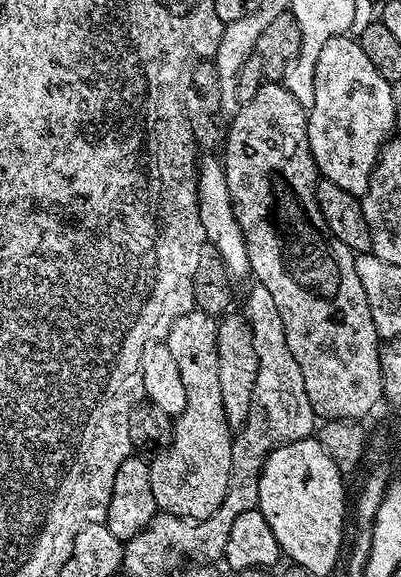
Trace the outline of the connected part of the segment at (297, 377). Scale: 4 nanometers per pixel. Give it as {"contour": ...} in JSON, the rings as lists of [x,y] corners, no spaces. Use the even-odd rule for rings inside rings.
{"contour":[[[257,283],[245,301],[244,312],[253,332],[253,342],[257,352],[257,378],[251,411],[247,415],[245,424],[233,438],[231,447],[233,466],[227,495],[219,511],[215,511],[215,515],[211,515],[203,523],[186,524],[185,533],[181,530],[183,521],[180,517],[176,517],[174,521],[165,521],[165,525],[161,525],[161,533],[165,533],[169,541],[174,541],[182,550],[194,549],[201,559],[220,558],[225,552],[225,537],[231,535],[229,524],[239,515],[243,515],[243,511],[257,508],[261,469],[271,450],[292,441],[314,436],[315,414],[307,399],[307,391],[303,387],[303,371],[299,371],[299,363],[295,363],[287,347],[287,335],[283,319],[279,315],[279,298],[265,285],[268,284]]]}

